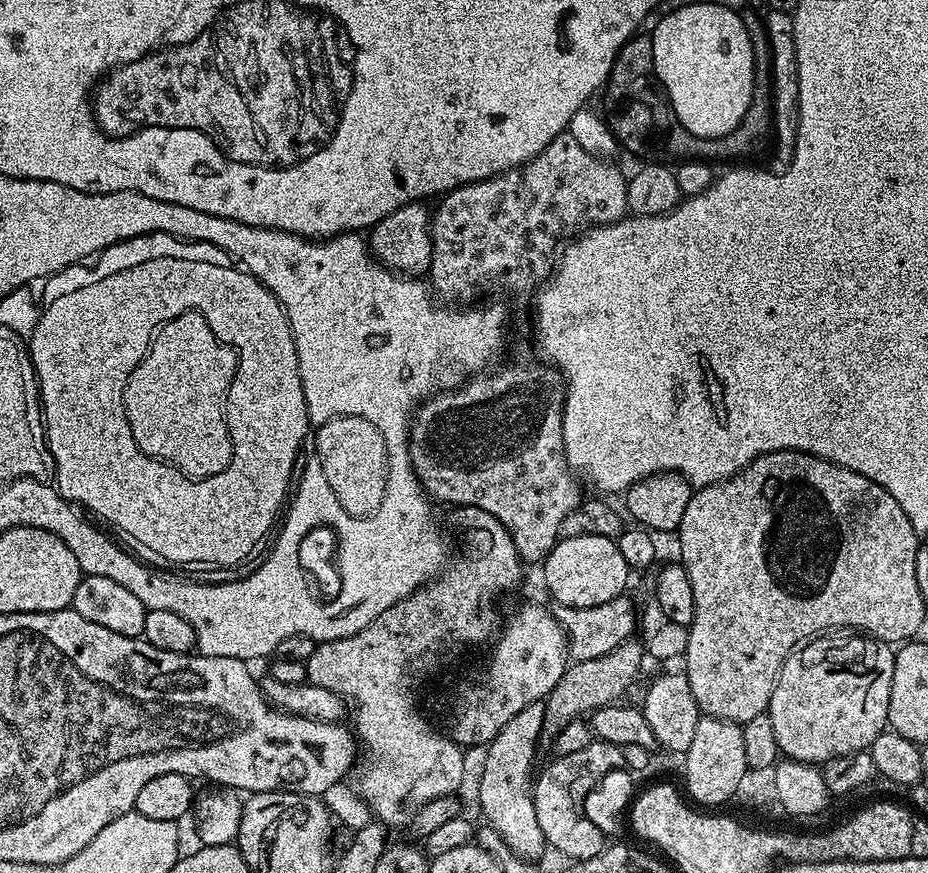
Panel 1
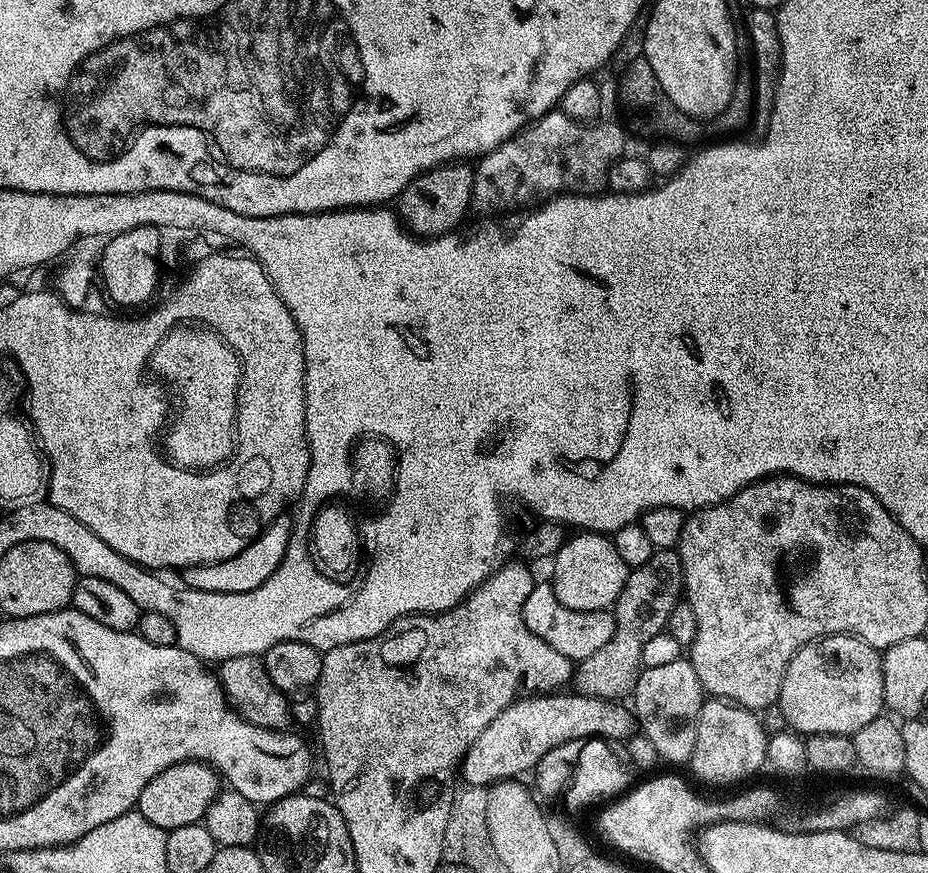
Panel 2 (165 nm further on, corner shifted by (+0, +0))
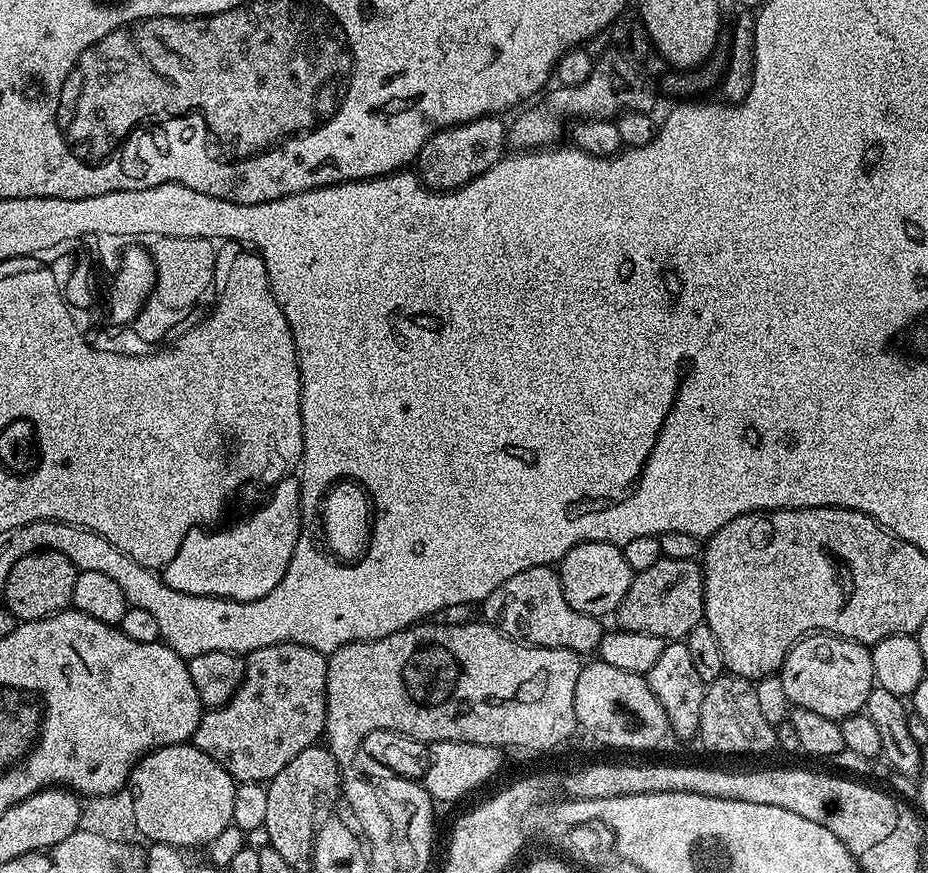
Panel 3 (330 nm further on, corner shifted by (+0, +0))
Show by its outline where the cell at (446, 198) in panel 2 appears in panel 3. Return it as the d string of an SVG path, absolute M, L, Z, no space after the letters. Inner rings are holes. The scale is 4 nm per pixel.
M499 115L483 116L431 136L414 161L424 187L434 192L452 192L498 163L506 155L506 124L500 120Z

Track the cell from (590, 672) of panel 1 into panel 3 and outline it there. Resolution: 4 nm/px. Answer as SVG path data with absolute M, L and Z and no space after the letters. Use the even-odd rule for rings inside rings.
M662 558L654 562L654 566L635 573L630 582L630 590L626 590L626 598L617 606L614 613L619 631L637 632L638 634L654 634L666 642L683 641L694 630L694 626L704 623L704 569L696 560L682 558Z

